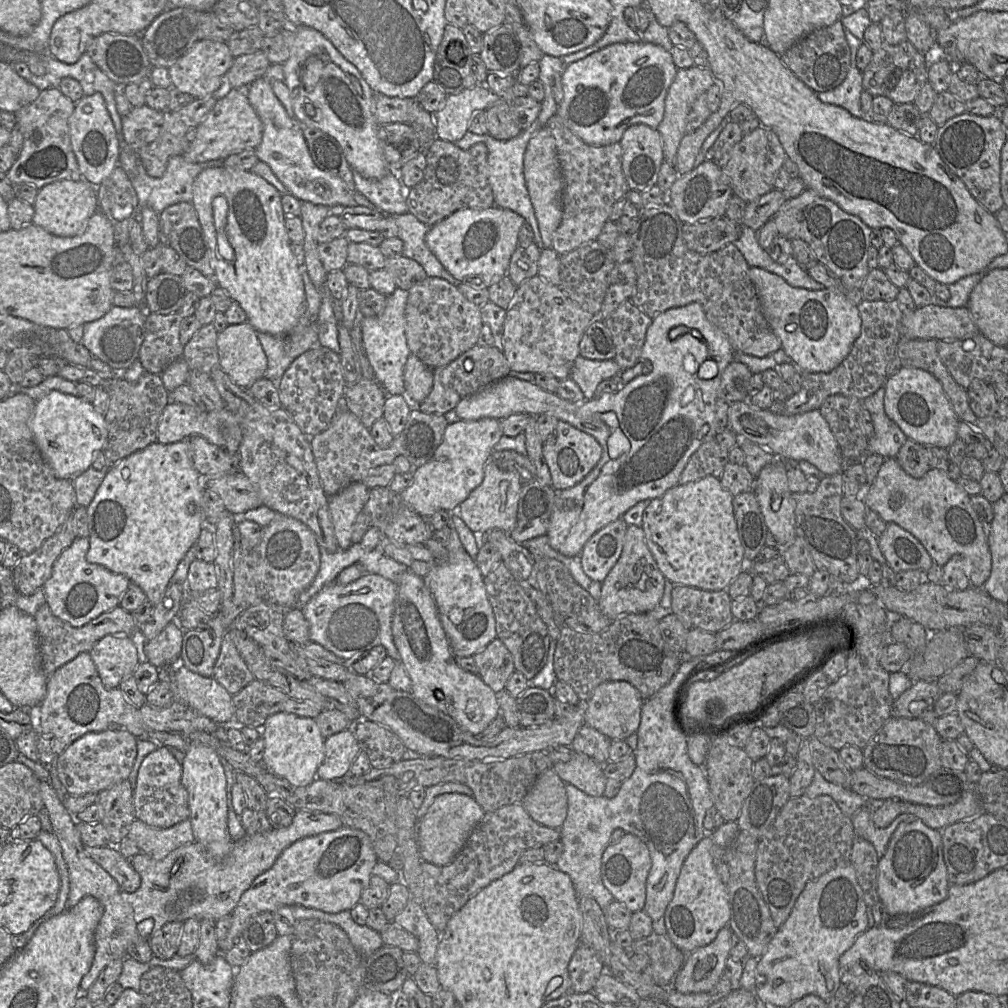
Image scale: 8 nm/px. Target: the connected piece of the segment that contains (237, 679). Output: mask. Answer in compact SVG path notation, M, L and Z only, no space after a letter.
M229 631L223 637L220 654L214 666L213 678L230 695L238 693L255 679L240 656Z

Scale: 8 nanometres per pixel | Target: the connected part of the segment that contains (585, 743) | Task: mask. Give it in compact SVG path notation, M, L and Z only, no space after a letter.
M584 724L569 746L574 753L583 753L599 764L609 761L609 747L612 740L593 727Z

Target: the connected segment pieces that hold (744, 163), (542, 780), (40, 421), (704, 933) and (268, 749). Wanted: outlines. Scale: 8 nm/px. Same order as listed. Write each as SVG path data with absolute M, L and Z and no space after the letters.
M759 126L744 135L741 141L733 147L729 152L727 163L721 167L721 170L728 179L733 195L749 203L774 188L776 173L783 167L786 157L788 156L777 135L772 130Z
M552 767L535 780L522 804L537 823L554 829L562 827L568 811L565 784Z
M57 390L51 391L42 399L36 401L30 421L30 429L44 459L51 467L55 477L59 479L74 479L77 475L86 471L92 465L96 453L104 450L108 437L105 416L97 412L91 402Z
M727 821L712 832L707 832L688 854L681 867L674 895L666 908L664 918L667 935L685 953L708 945L723 927L728 926L730 906L727 888L716 871L710 850L714 844L722 848L729 847L739 831L736 821Z
M280 711L267 718L261 736L264 739L262 764L268 772L297 787L307 786L317 777L318 767L324 759L325 739L315 719Z

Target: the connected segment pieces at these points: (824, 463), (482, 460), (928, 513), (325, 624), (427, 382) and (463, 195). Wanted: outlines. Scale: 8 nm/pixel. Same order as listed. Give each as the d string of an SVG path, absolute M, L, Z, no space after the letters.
M748 401L729 404L729 428L766 448L782 460L808 461L824 476L843 471L840 447L819 409L796 415L775 414L769 409L752 406Z
M483 418L477 421L460 420L448 424L442 442L431 459L415 470L412 483L398 494L401 502L425 519L429 519L438 510L456 513L458 506L483 481L484 467L490 460L494 445L502 436L500 420L493 418Z
M895 457L886 458L875 481L871 485L862 485L862 500L868 509L878 513L886 523L896 523L913 534L927 550L933 563L943 567L952 556L961 555L968 559L970 571L981 573L981 581L986 582L989 578L992 560L987 538L988 524L983 524L977 516L971 505L970 495L943 471L931 468L923 477L913 478L902 469Z
M352 543L348 549L338 549L334 553L320 547L319 571L313 582L299 595L294 609L301 610L308 621L310 640L332 652L346 663L378 645L383 646L387 655L398 662L401 661L401 655L395 646L392 634L394 601L398 590L397 583L371 573L364 573L362 577L347 585L339 585L335 582L341 571L357 564L361 557L368 552L370 551L365 551L361 543Z
M410 354L404 367L405 395L414 406L426 399L433 387L433 370Z
M436 139L424 154L424 177L414 187L408 187L406 199L408 211L419 221L433 226L459 209L487 209L495 205L488 181L488 149L484 143L479 142L463 150L454 142Z

